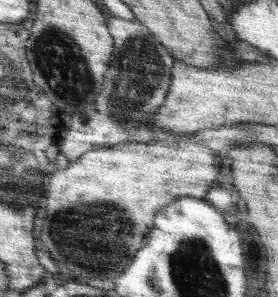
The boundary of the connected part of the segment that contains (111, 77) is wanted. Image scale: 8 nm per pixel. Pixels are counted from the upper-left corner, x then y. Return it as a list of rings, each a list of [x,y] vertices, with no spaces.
[[[107,16],[107,27],[112,35],[114,48],[102,90],[100,94],[96,94],[92,108],[72,114],[64,144],[60,144],[59,153],[64,154],[70,162],[76,162],[84,152],[96,147],[152,140],[180,140],[176,134],[166,134],[152,124],[156,110],[166,101],[175,59],[138,19]]]

